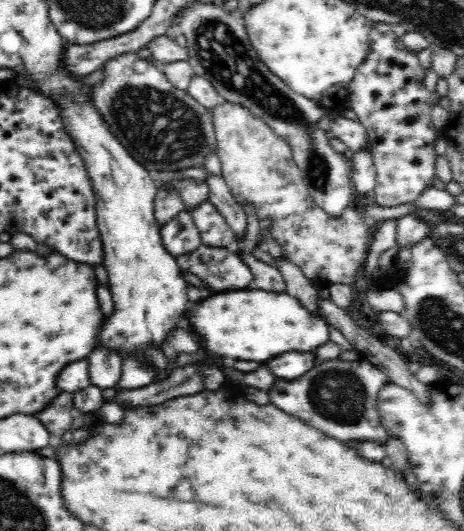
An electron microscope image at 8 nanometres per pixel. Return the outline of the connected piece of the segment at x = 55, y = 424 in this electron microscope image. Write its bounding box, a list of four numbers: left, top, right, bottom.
[35,392,73,438]

